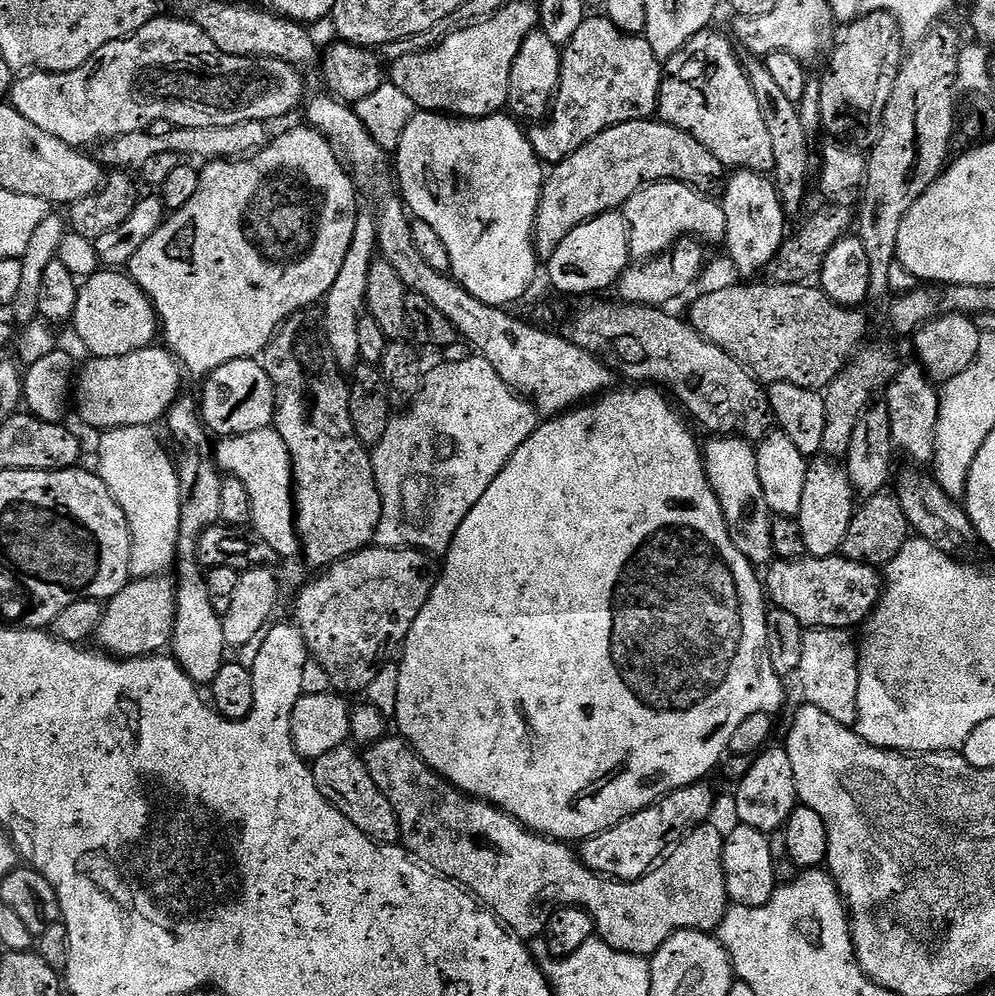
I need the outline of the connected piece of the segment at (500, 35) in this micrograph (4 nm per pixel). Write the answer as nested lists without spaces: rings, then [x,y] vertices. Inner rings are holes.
[[[509,2],[487,20],[459,28],[433,48],[391,61],[390,82],[421,112],[438,112],[470,120],[503,113],[508,108],[514,60],[528,35],[537,31],[539,22],[540,10],[535,3]]]

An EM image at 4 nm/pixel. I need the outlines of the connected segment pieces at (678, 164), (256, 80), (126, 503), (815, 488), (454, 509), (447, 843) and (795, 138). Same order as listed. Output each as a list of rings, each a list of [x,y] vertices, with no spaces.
[[[659,118],[622,122],[618,126],[610,126],[610,130],[602,130],[602,134],[590,138],[586,146],[574,150],[570,158],[555,165],[547,173],[536,211],[534,243],[537,257],[547,262],[554,254],[554,250],[558,250],[558,242],[562,242],[562,238],[566,238],[570,230],[607,212],[623,209],[625,202],[638,189],[645,184],[655,184],[661,180],[677,180],[698,189],[699,192],[716,194],[726,183],[726,169],[722,162],[718,162],[718,158],[714,158],[714,154],[710,154],[710,150],[706,150],[706,146],[702,146],[702,142],[698,142],[698,138],[664,123]]]
[[[160,14],[132,36],[102,46],[102,50],[78,70],[33,70],[21,75],[12,85],[10,103],[22,118],[34,122],[38,130],[46,130],[46,134],[66,142],[71,148],[88,150],[91,144],[99,146],[119,136],[146,132],[154,122],[170,122],[178,128],[201,128],[280,120],[290,115],[300,103],[300,107],[305,103],[304,80],[300,72],[297,65],[274,58],[222,54],[222,50],[218,50],[218,46],[214,46],[208,35],[192,21]]]
[[[155,427],[120,428],[105,431],[100,440],[100,468],[98,474],[110,490],[114,502],[122,506],[132,539],[132,576],[145,578],[164,576],[175,565],[176,547],[180,541],[180,473],[177,465],[168,457],[166,449],[156,437]]]
[[[816,458],[808,466],[798,519],[802,530],[804,551],[809,556],[826,558],[837,555],[846,538],[846,530],[850,530],[854,511],[852,483],[848,481],[847,471],[841,465],[839,468],[836,464],[839,463],[832,458]]]
[[[473,354],[466,362],[437,365],[433,372],[431,369],[425,375],[420,392],[407,409],[408,416],[393,415],[386,426],[386,434],[382,434],[382,442],[371,449],[374,478],[382,494],[382,518],[378,522],[375,543],[382,548],[447,553],[466,514],[478,506],[478,498],[486,494],[490,482],[502,474],[518,446],[522,446],[538,427],[536,409],[498,378],[498,370],[494,370],[486,358]]]
[[[383,738],[377,740],[376,743],[373,743],[371,747],[367,749],[369,752],[365,751],[363,753],[363,757],[366,770],[370,770],[370,778],[374,778],[374,786],[378,786],[378,790],[382,790],[386,802],[390,802],[390,806],[394,810],[396,821],[400,827],[400,839],[403,847],[407,849],[419,863],[423,864],[425,868],[435,872],[438,876],[445,876],[448,880],[455,880],[461,888],[467,888],[468,891],[480,901],[485,909],[490,910],[492,915],[495,916],[509,932],[513,932],[513,934],[519,936],[521,940],[532,942],[535,936],[536,939],[543,937],[544,928],[548,925],[548,919],[560,908],[581,908],[582,910],[586,910],[592,915],[592,920],[596,923],[596,936],[599,937],[599,939],[606,941],[614,950],[625,952],[631,956],[642,956],[645,958],[651,958],[675,932],[706,932],[712,934],[719,929],[724,913],[727,912],[730,907],[730,901],[728,899],[728,891],[726,890],[726,874],[724,873],[725,833],[723,831],[719,832],[714,826],[715,823],[709,822],[701,824],[685,834],[685,836],[671,848],[667,855],[657,863],[656,867],[653,868],[652,871],[647,872],[642,879],[617,882],[611,878],[597,876],[595,872],[591,872],[589,868],[580,861],[579,855],[577,855],[573,849],[572,852],[568,849],[571,847],[569,847],[567,843],[541,836],[535,832],[530,832],[524,825],[519,824],[514,817],[505,814],[501,808],[495,808],[494,805],[486,803],[485,800],[477,800],[471,796],[465,796],[463,792],[457,790],[457,788],[448,783],[447,780],[443,780],[438,773],[432,771],[432,769],[412,751],[411,747],[409,747],[403,739],[395,739],[396,740]]]
[[[749,55],[747,59],[743,61],[744,73],[748,76],[750,90],[754,90],[754,98],[758,98],[766,130],[770,130],[770,142],[774,145],[774,183],[784,204],[784,215],[795,218],[803,210],[804,199],[808,196],[808,163],[812,160],[812,152],[808,149],[810,137],[802,126],[797,104],[786,98],[785,92],[770,75],[767,63],[758,56]]]

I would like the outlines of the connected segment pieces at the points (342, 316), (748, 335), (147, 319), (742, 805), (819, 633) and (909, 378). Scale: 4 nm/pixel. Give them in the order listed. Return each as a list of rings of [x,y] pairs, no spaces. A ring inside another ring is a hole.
[[[361,211],[356,218],[354,238],[350,242],[350,250],[346,250],[342,270],[338,270],[338,278],[334,278],[334,286],[330,286],[327,296],[322,301],[326,334],[330,338],[330,346],[334,350],[336,360],[344,370],[355,369],[356,365],[361,363],[358,354],[358,322],[366,312],[370,270],[378,259],[379,246],[375,215],[371,211]]]
[[[808,282],[803,284],[740,283],[744,284],[728,284],[725,288],[716,288],[713,292],[698,297],[693,302],[692,309],[686,313],[686,319],[694,331],[702,334],[702,338],[726,350],[730,358],[737,360],[751,376],[756,377],[765,386],[790,382],[794,386],[823,390],[869,339],[867,338],[868,320],[863,316],[863,311],[860,308],[844,308],[841,304],[835,304],[819,286],[813,286]]]
[[[98,270],[80,284],[78,306],[70,321],[89,357],[118,358],[153,347],[158,336],[158,317],[151,298],[120,270]]]
[[[769,746],[751,761],[748,773],[736,788],[736,820],[754,830],[771,834],[783,829],[790,814],[798,806],[794,769],[790,766],[787,747]]]
[[[813,628],[805,631],[802,642],[802,662],[798,679],[804,691],[803,699],[818,706],[818,710],[830,714],[834,722],[855,725],[858,706],[858,666],[860,654],[855,639],[851,640],[847,631],[839,628]]]
[[[905,363],[900,372],[888,384],[886,403],[890,414],[890,430],[892,442],[897,453],[909,456],[913,465],[928,466],[932,463],[934,446],[936,445],[936,427],[938,426],[938,410],[940,409],[940,393],[927,372],[919,363]]]

